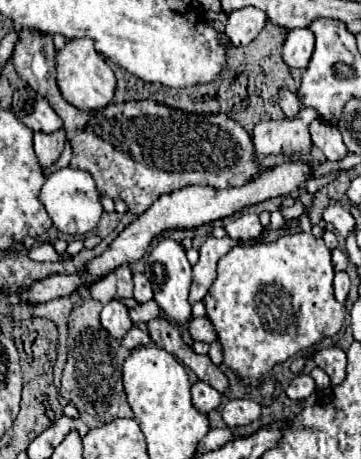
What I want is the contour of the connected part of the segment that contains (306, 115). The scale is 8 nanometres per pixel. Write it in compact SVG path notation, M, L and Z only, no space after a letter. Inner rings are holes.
M303 108L295 118L281 122L259 122L253 130L255 150L259 154L295 154L311 150L309 124L319 118L319 112L313 108Z

